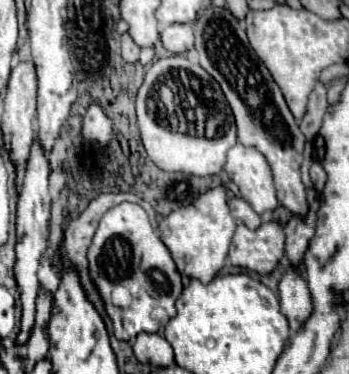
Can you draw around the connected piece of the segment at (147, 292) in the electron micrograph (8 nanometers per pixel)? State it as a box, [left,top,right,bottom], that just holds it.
[89,202,181,342]

